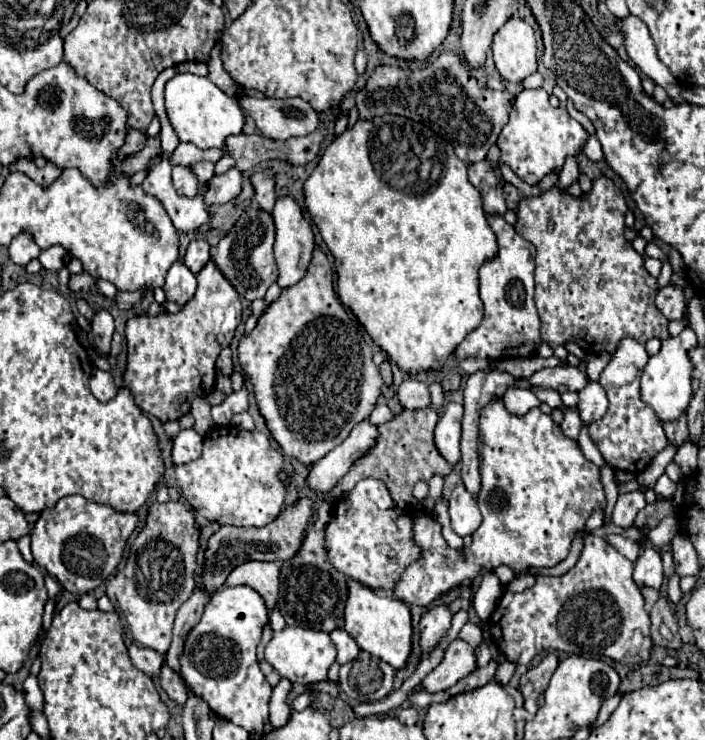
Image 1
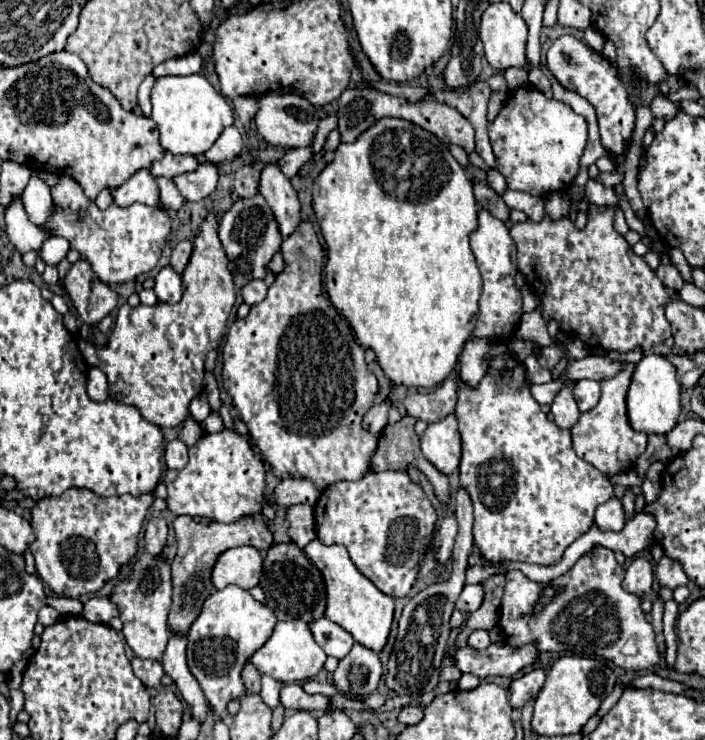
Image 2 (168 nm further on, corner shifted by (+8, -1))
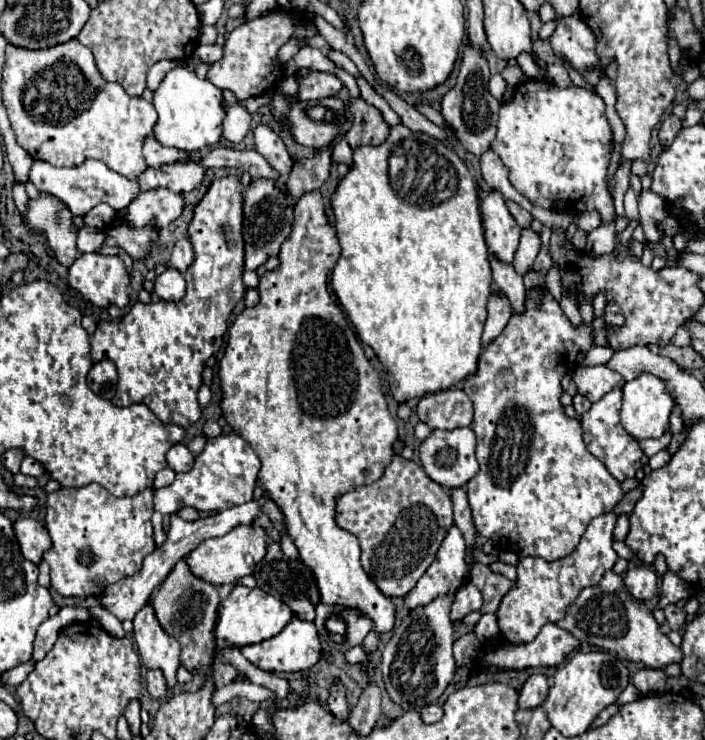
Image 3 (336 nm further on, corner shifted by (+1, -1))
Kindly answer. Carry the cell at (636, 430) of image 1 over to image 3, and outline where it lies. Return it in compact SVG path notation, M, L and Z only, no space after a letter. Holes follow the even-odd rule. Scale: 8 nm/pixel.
M621 386L613 388L609 394L605 394L601 400L597 400L583 416L581 416L581 426L583 426L583 442L585 442L585 448L597 456L605 466L607 470L619 480L623 482L625 478L633 478L635 472L641 468L641 448L637 444L635 438L631 438L625 428L621 426L619 422L619 410L621 410Z

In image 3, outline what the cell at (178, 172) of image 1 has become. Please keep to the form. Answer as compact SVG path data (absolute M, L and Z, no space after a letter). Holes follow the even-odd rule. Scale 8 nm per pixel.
M157 188L139 194L127 210L119 210L117 218L127 222L133 228L143 226L157 226L159 230L169 226L183 210L183 196L177 192L171 192L167 188Z

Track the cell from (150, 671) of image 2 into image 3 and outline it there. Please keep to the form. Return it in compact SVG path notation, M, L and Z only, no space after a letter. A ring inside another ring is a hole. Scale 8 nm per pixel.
M149 670L147 672L147 690L151 694L151 698L163 698L167 694L167 684L163 678L161 670Z

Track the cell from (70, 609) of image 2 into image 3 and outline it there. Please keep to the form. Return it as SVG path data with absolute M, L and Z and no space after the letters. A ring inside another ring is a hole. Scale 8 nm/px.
M103 606L91 608L91 616L95 616L101 622L103 630L107 630L109 634L115 634L115 638L123 638L125 636L125 632L121 628L121 622L111 612L107 612Z

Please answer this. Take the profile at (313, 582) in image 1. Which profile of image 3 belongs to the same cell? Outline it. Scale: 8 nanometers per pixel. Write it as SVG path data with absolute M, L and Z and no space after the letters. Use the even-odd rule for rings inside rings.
M269 544L267 546L267 554L263 558L263 562L259 562L259 566L255 566L255 580L257 586L265 592L269 592L271 596L279 596L293 612L297 618L303 620L315 620L315 606L319 604L319 590L315 584L315 578L311 574L311 570L301 562L301 560L289 560L281 554L281 546L279 544Z

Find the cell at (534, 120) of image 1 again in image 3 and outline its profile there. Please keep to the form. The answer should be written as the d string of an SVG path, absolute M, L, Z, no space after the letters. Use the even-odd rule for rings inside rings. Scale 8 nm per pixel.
M527 80L519 84L515 88L513 98L501 104L497 138L493 140L491 150L509 168L509 182L533 206L563 210L571 216L595 210L601 216L601 224L609 224L611 220L617 218L613 196L609 192L607 182L607 168L613 150L613 134L605 118L605 102L599 94L577 86L557 88L547 80Z

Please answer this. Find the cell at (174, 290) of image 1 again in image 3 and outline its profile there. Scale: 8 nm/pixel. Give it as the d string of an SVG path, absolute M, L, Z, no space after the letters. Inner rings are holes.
M167 268L163 274L155 278L155 294L163 300L179 302L185 296L185 290L187 290L185 278L175 268Z

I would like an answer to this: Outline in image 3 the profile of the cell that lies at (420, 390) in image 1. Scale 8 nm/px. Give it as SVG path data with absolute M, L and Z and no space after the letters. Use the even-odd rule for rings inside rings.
M447 388L427 394L417 404L417 416L429 428L453 430L469 426L473 420L473 402L459 388Z

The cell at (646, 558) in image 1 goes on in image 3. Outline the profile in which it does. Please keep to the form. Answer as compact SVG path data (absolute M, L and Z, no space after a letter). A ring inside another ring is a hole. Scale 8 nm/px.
M633 566L625 572L625 586L637 600L651 600L657 592L657 574L651 566Z

